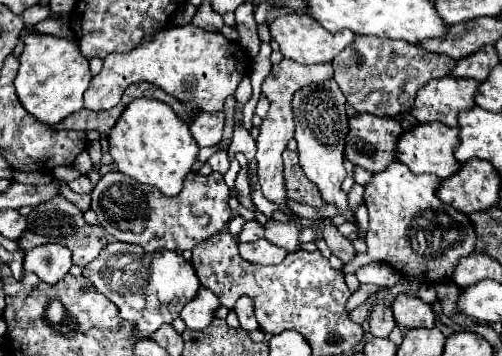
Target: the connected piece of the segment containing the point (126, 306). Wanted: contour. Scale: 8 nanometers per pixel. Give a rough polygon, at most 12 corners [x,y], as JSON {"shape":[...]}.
{"shape":[[107,244],[83,268],[135,322],[171,324],[201,286],[171,250]]}

